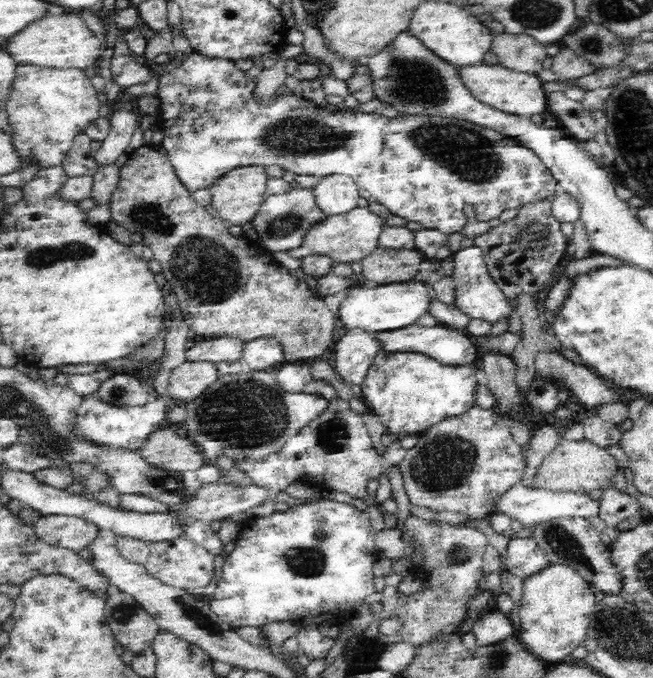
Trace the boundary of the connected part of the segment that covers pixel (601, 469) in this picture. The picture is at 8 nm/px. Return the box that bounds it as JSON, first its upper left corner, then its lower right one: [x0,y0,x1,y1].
[532,439,618,494]

